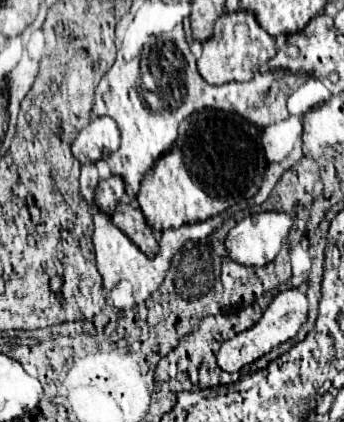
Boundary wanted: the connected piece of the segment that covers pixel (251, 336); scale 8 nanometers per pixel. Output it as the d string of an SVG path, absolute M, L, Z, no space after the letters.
M297 288L283 290L273 298L273 302L263 312L263 318L257 324L253 324L249 330L235 334L233 338L229 338L221 344L219 354L217 354L217 364L227 372L237 372L245 364L251 364L253 360L267 354L271 348L293 338L305 320L307 320L307 298L305 298L305 294Z

